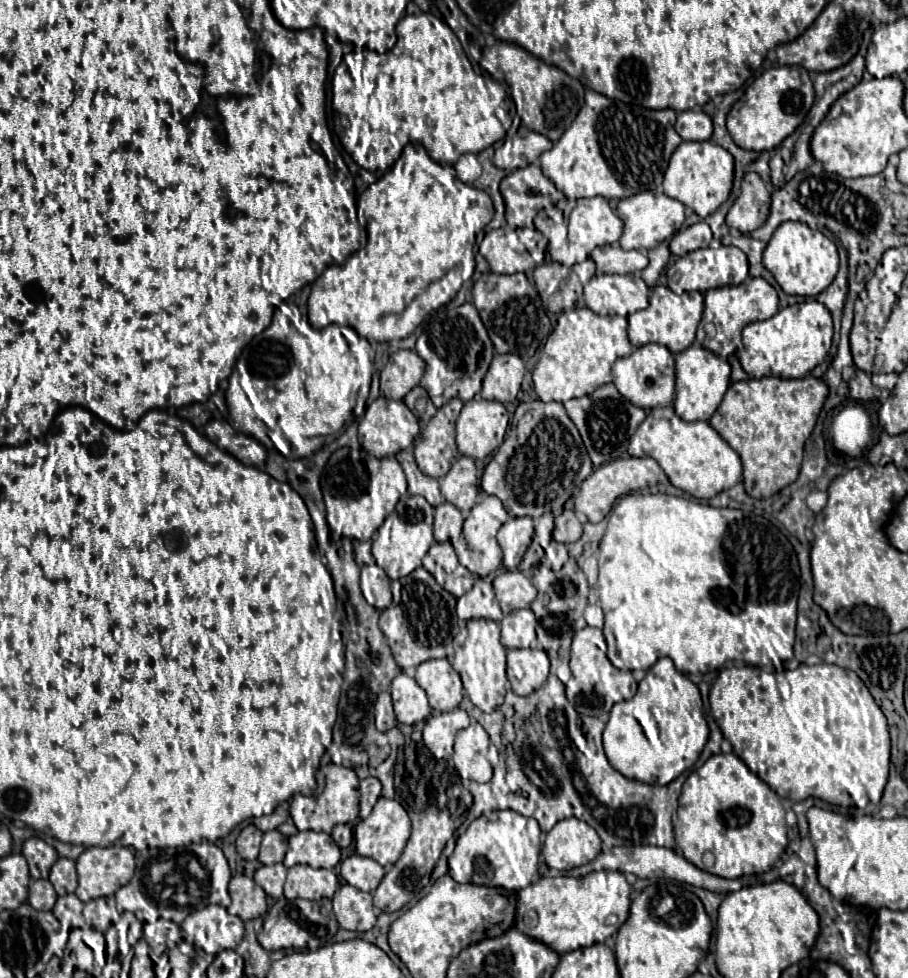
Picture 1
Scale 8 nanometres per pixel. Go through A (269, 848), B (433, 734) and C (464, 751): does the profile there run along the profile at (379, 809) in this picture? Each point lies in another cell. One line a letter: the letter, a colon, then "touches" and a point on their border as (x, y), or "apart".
A: apart
B: apart
C: apart

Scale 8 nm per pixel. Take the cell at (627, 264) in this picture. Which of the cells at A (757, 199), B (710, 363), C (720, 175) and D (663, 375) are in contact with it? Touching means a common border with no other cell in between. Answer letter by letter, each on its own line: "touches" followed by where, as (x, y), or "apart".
A: apart
B: apart
C: apart
D: apart

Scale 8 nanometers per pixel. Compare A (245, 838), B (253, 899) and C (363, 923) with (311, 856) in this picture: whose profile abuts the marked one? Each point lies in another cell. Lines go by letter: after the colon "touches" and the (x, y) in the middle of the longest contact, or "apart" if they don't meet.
A: apart
B: apart
C: apart

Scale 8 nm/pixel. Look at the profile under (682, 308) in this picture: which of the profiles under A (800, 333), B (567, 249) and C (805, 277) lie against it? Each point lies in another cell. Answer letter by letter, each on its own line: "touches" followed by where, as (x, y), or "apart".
A: apart
B: apart
C: apart

